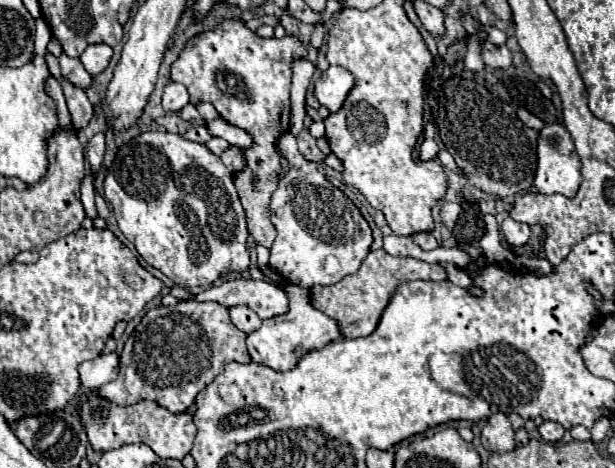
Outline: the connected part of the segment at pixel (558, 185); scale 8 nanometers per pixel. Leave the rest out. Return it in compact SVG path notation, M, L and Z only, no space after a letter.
M560 123L546 125L538 137L538 169L536 169L536 179L534 179L536 189L542 195L560 193L564 197L574 197L578 193L580 183L582 183L580 159L578 159L578 153L576 153L576 147L568 129L562 127Z

